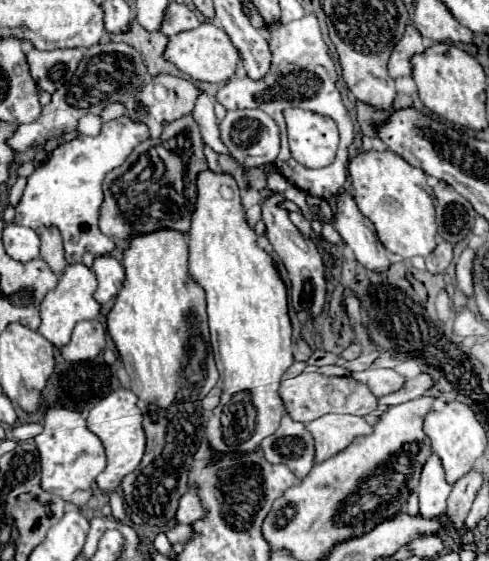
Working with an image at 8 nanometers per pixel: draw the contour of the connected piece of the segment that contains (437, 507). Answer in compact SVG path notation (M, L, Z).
M432 454L426 460L426 466L422 468L422 474L420 474L420 484L418 484L420 514L428 518L446 514L446 502L450 496L450 488L452 486L444 478L442 460L436 454Z

